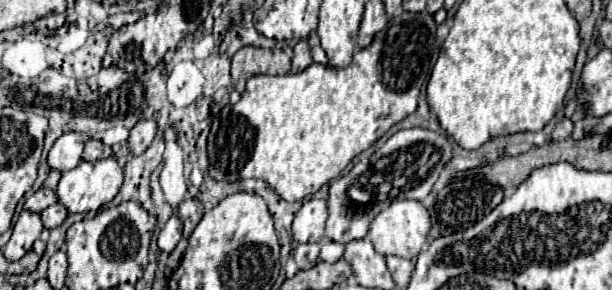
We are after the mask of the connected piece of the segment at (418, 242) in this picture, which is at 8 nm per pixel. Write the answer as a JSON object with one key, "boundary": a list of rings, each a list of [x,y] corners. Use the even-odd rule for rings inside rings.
{"boundary":[[[392,200],[390,206],[374,216],[368,230],[368,240],[384,256],[400,256],[412,260],[428,240],[430,214],[418,200]]]}

